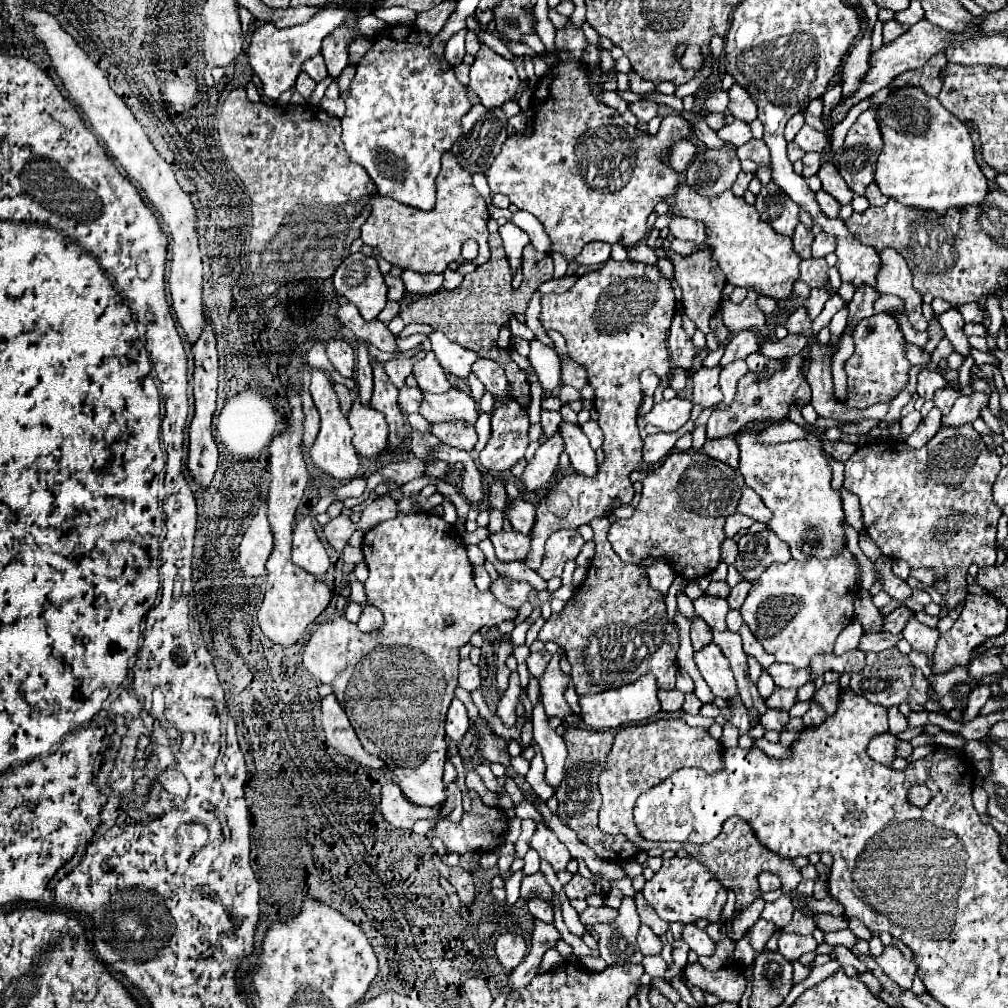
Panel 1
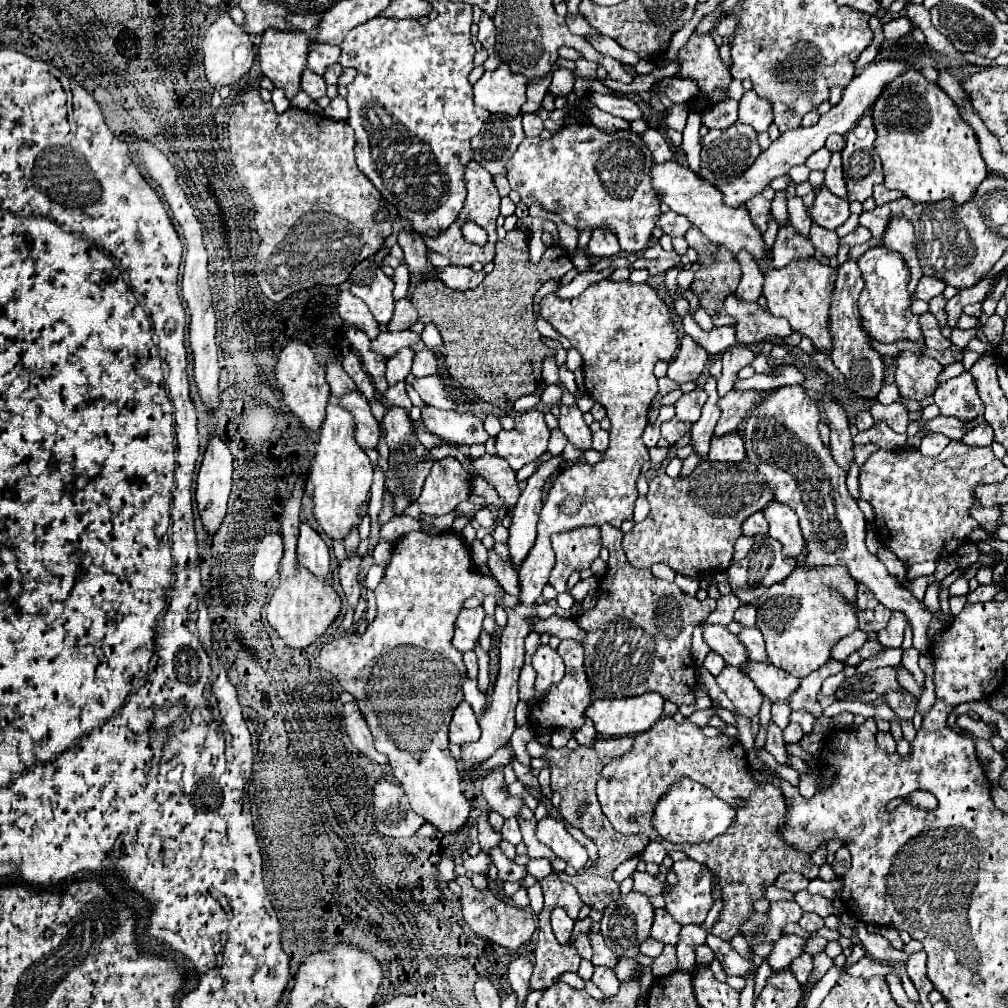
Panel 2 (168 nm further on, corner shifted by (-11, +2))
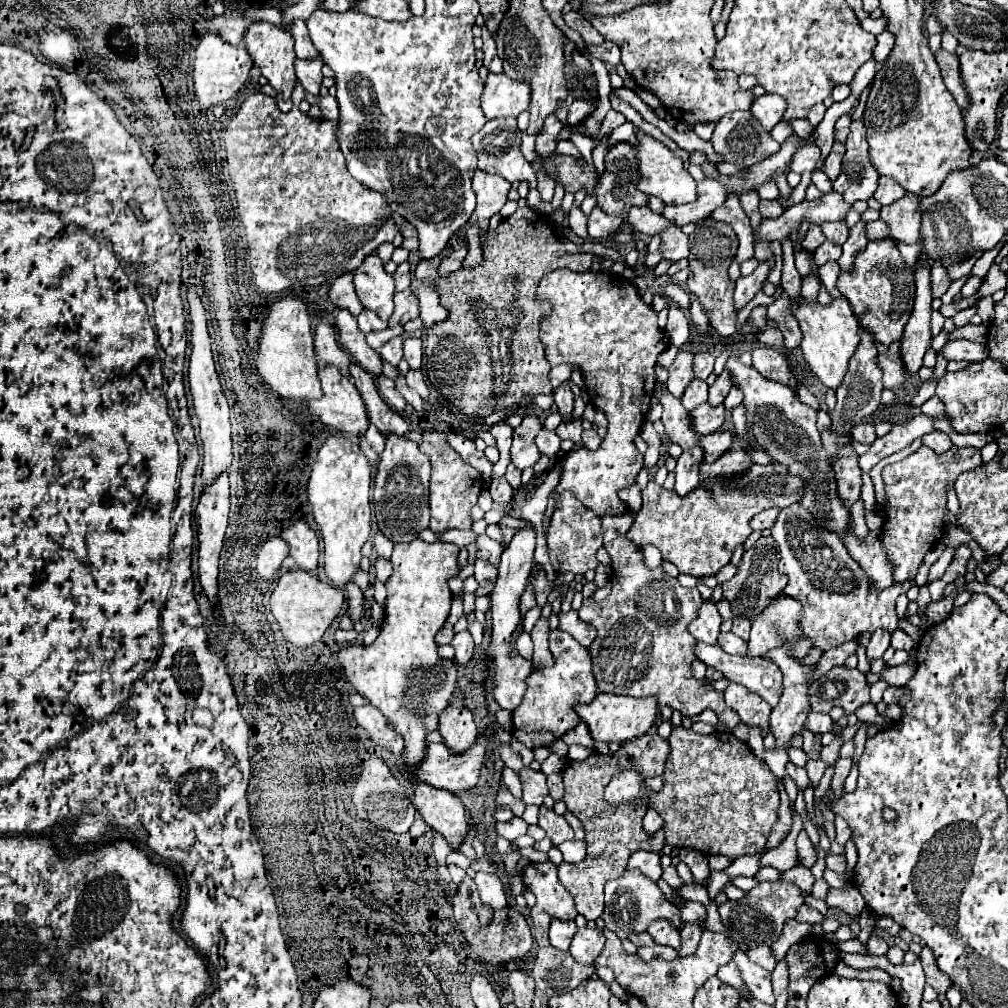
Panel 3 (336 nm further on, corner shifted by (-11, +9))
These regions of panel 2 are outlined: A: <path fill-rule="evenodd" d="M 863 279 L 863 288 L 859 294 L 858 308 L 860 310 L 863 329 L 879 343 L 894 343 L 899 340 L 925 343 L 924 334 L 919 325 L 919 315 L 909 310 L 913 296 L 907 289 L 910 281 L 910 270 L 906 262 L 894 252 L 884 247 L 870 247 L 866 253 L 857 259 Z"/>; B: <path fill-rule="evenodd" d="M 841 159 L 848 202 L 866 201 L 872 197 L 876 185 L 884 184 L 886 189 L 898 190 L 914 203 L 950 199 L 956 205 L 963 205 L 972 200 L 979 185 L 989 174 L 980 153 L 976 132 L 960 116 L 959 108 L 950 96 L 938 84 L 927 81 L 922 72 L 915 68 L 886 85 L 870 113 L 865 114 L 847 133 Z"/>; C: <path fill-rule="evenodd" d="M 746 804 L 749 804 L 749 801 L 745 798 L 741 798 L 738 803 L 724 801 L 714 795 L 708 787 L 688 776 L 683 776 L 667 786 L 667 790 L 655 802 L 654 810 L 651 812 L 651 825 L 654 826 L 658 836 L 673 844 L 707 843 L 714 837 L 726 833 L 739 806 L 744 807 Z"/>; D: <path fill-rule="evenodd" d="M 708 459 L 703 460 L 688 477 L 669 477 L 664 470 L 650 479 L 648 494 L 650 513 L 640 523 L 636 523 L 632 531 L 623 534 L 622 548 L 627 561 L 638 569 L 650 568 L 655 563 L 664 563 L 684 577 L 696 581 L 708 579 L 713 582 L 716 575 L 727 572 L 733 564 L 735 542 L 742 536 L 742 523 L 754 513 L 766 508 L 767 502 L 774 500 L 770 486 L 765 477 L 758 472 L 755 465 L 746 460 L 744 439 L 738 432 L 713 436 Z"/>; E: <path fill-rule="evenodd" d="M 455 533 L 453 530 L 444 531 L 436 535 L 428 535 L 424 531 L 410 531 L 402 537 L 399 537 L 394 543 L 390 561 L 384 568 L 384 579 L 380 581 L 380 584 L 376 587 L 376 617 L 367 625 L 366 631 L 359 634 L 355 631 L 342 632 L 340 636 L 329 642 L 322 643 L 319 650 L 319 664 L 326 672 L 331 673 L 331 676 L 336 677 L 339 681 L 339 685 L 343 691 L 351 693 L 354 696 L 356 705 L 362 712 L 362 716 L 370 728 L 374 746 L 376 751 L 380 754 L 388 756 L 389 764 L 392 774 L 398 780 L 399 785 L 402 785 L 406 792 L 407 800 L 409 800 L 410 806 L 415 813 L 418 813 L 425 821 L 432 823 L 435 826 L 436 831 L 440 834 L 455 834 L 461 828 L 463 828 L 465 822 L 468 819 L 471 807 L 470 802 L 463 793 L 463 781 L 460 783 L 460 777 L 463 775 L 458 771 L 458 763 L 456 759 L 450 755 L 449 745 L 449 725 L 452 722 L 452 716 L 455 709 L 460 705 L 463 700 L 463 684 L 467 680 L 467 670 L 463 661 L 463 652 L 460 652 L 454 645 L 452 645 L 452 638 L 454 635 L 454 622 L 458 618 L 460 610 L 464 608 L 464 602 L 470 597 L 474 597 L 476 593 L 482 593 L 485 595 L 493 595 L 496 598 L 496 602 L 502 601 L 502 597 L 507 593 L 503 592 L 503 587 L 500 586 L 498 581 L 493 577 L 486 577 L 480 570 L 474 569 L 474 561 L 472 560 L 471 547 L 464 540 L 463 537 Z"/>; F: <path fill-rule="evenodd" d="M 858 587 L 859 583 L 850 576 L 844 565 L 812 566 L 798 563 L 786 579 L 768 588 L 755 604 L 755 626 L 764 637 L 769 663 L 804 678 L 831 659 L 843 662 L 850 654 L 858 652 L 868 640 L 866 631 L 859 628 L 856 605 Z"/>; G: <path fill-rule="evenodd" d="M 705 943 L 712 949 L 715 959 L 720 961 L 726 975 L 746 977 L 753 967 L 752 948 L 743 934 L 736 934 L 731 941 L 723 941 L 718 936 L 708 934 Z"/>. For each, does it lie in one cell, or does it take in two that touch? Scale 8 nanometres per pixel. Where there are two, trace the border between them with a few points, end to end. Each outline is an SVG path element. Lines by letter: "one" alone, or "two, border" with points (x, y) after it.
A: one
B: two, border (870, 113), (876, 133), (874, 145), (882, 168), (883, 183)
C: one
D: two, border (708, 459), (729, 462), (745, 459)
E: one
F: two, border (858, 628), (847, 634), (833, 648), (831, 652), (832, 658)
G: two, border (729, 941), (731, 946), (750, 962)

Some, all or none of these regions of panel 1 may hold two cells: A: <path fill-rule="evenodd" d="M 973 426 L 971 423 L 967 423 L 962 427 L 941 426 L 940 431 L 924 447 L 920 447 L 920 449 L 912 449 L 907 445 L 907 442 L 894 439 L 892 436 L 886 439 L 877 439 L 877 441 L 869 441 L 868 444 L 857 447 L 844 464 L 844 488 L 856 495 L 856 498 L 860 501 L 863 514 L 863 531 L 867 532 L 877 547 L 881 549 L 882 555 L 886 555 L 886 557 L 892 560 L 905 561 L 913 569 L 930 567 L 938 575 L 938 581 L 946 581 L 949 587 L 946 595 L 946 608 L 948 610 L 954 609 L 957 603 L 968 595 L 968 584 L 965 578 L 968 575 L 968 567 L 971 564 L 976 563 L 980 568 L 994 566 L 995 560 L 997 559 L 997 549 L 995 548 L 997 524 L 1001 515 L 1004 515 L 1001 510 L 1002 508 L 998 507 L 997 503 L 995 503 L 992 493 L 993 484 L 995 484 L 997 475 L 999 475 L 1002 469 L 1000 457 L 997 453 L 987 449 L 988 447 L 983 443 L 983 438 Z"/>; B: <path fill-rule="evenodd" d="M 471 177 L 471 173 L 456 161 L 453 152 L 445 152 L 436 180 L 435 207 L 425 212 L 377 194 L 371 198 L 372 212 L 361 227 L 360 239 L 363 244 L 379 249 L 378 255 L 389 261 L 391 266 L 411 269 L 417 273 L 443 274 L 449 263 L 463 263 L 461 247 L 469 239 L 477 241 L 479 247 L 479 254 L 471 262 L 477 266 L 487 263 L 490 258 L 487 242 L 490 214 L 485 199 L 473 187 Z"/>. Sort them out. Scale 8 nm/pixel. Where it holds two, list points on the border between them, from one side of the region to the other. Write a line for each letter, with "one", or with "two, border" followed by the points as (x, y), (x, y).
A: one
B: one

